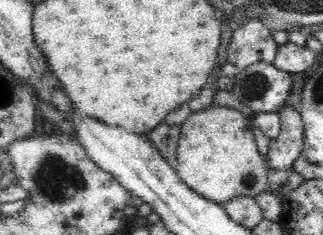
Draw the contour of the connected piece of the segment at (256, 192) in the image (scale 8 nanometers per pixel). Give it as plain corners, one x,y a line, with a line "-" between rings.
212,103
207,109
200,110
200,112
189,112
180,130
176,152
177,164
174,168
180,179
205,199
221,205
225,205
236,196
250,196
251,198
260,196
267,188
268,169
266,157
259,152
252,128
253,124
249,116
231,107

